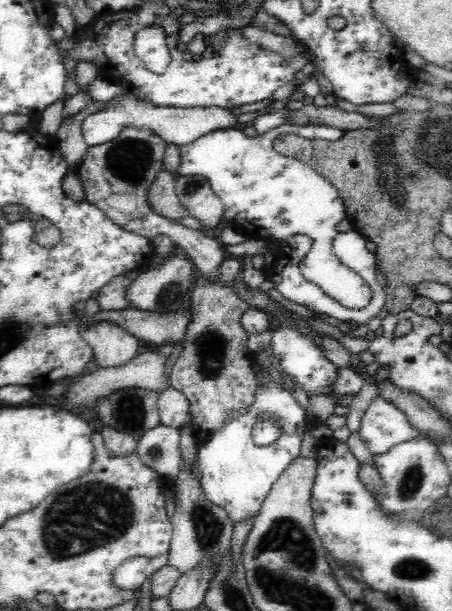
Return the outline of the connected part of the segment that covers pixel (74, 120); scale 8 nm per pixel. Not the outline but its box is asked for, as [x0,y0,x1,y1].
[55,101,109,169]

